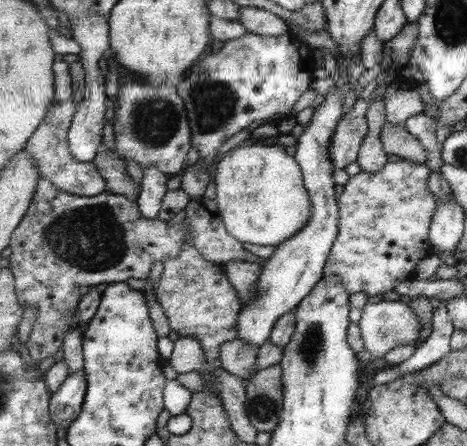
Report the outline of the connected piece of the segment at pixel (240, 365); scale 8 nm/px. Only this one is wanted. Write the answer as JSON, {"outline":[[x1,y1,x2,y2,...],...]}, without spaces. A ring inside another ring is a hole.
{"outline":[[235,338,220,346,219,364,231,376,240,380,247,379,251,375,251,370,254,369,257,351,257,345]]}

